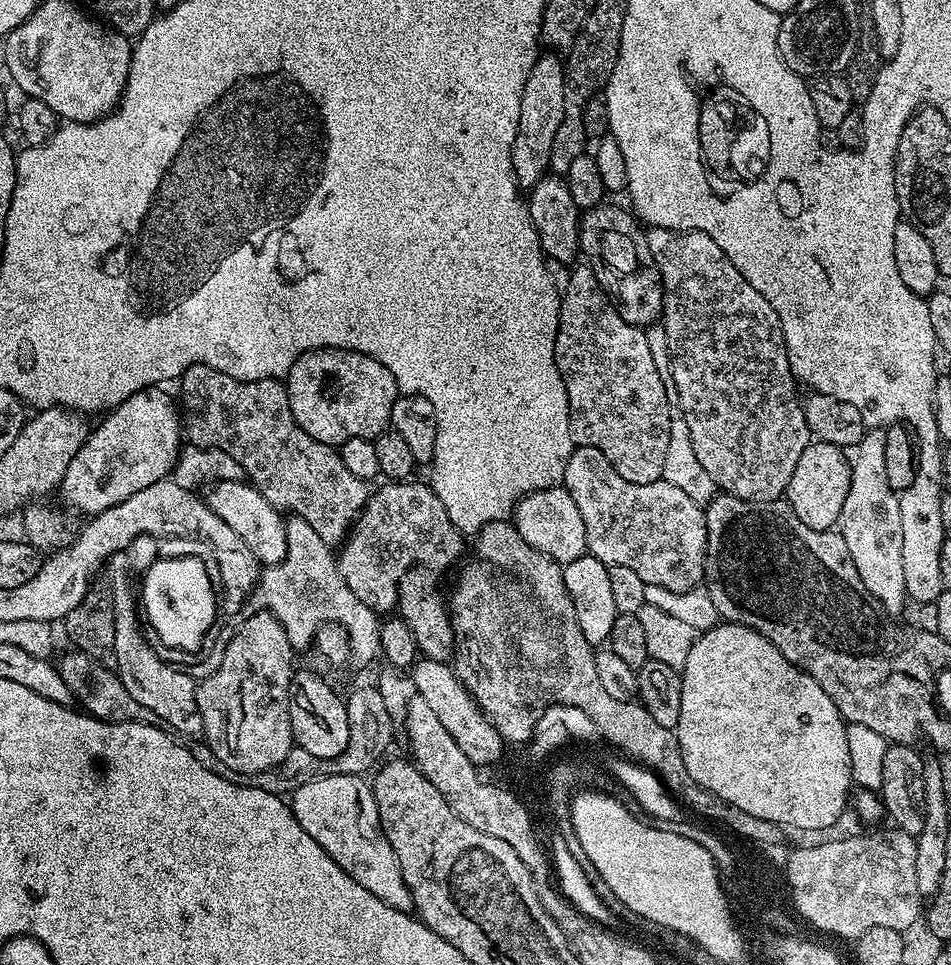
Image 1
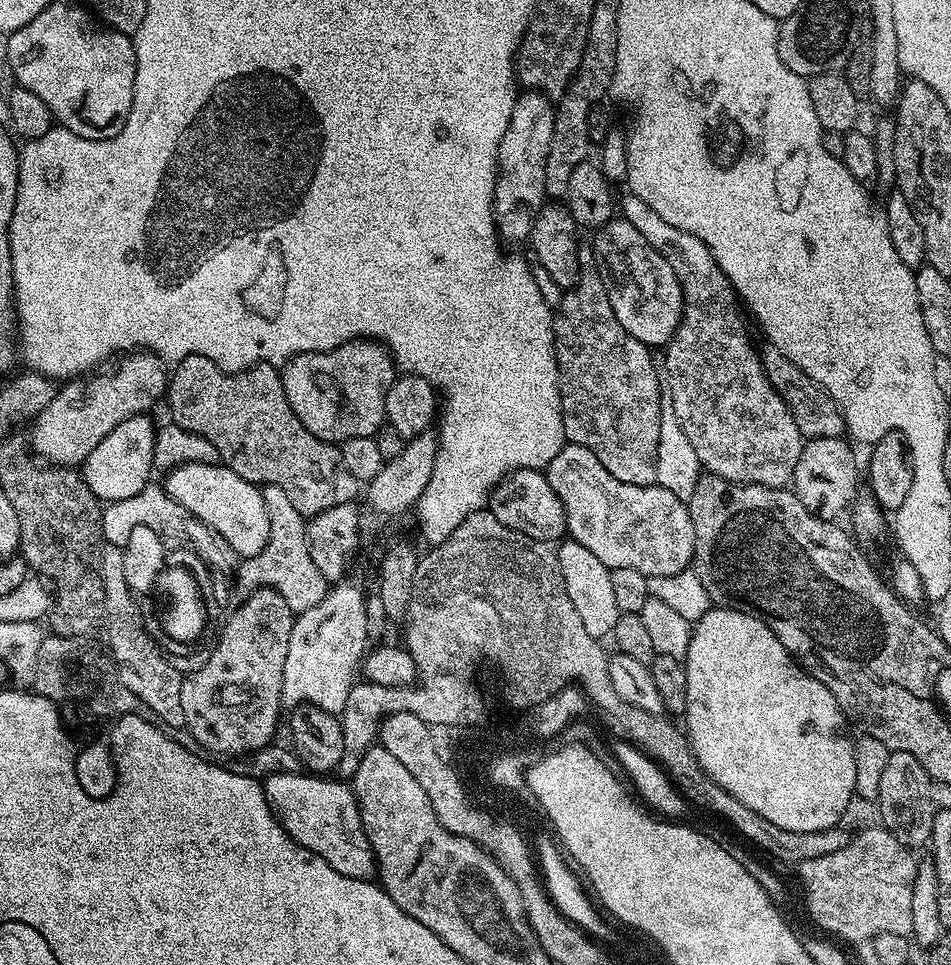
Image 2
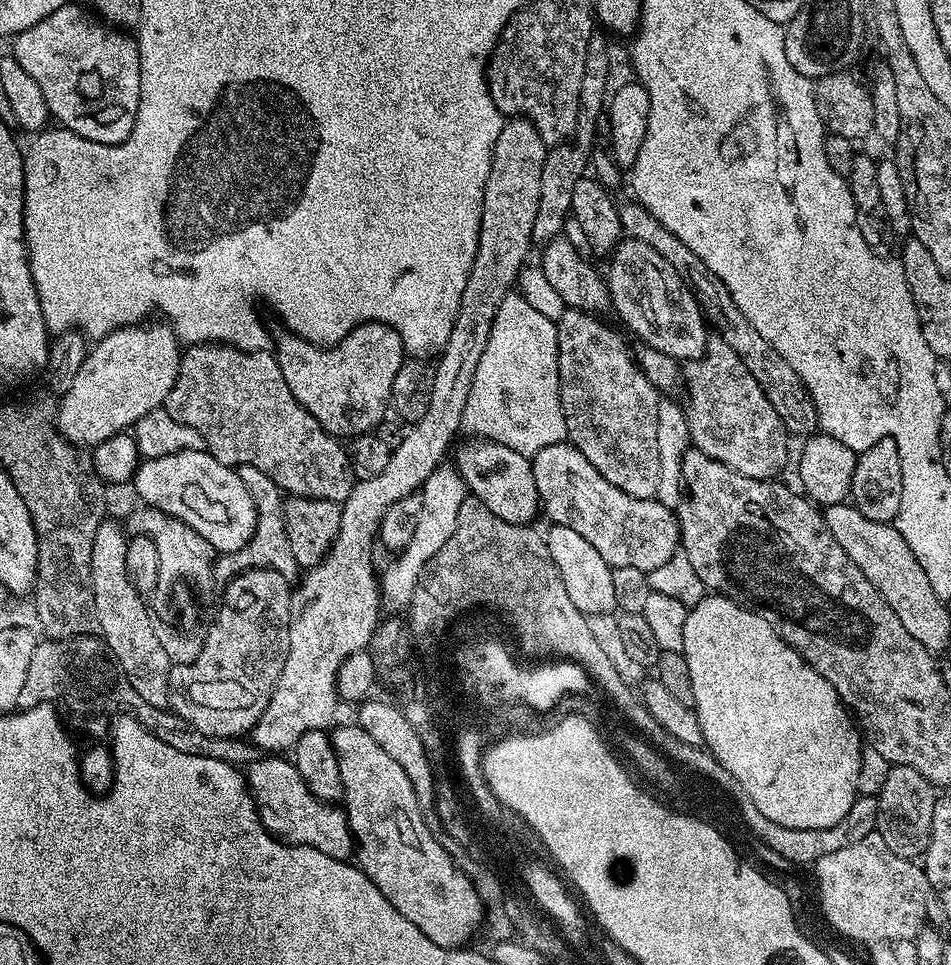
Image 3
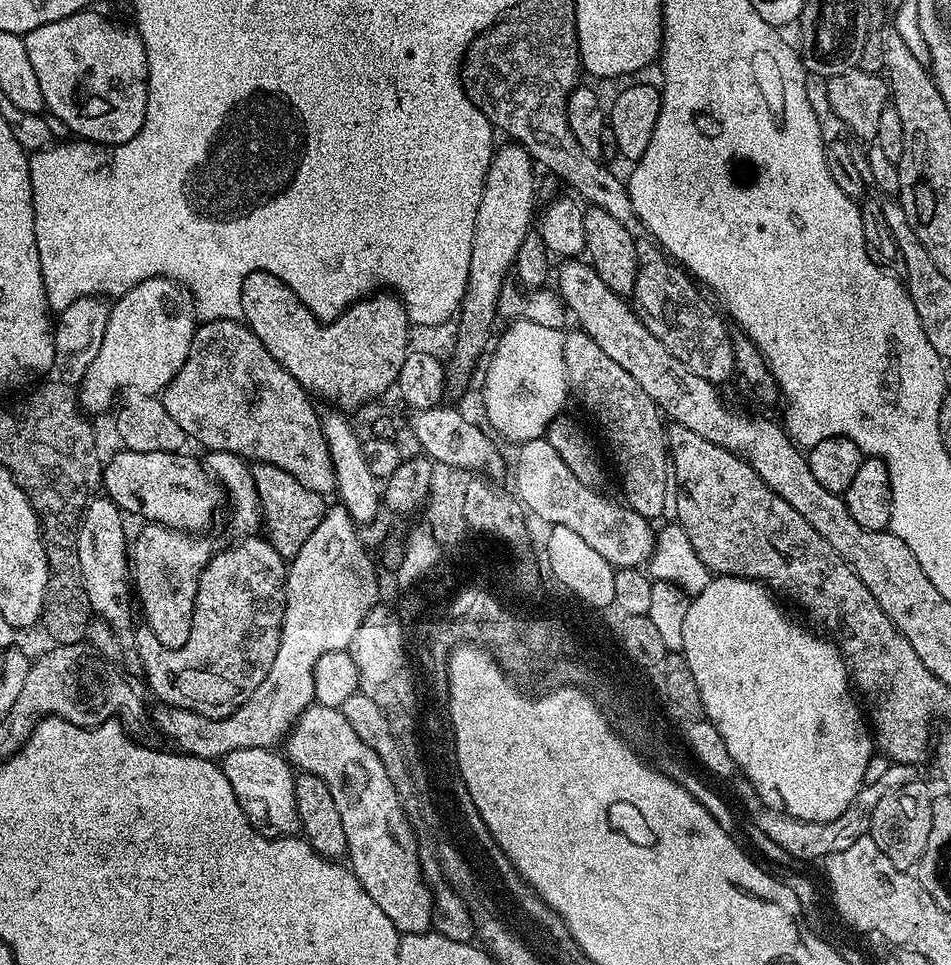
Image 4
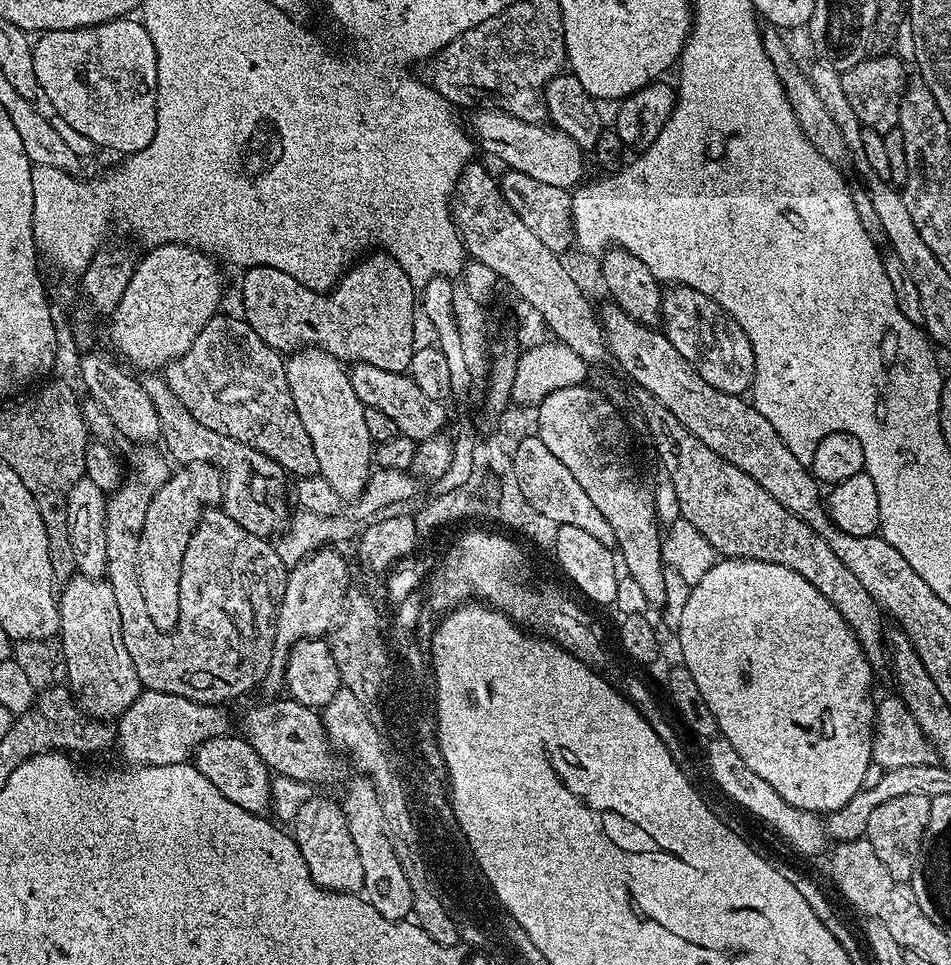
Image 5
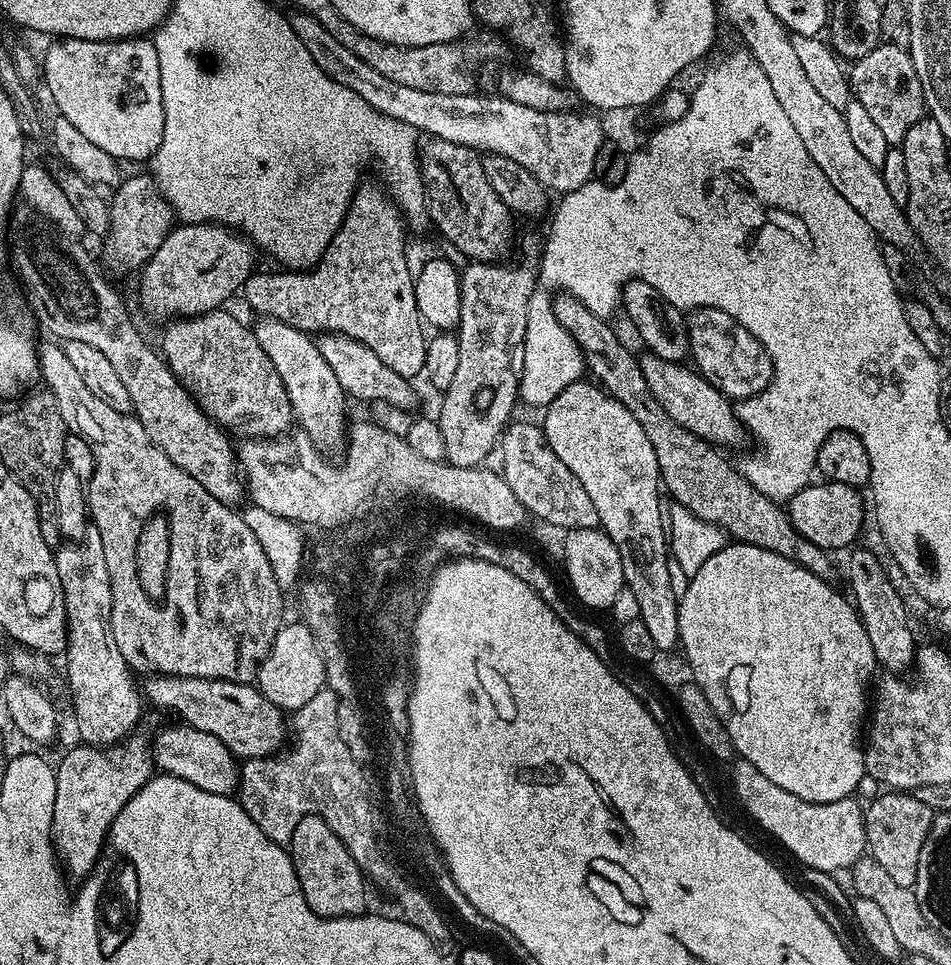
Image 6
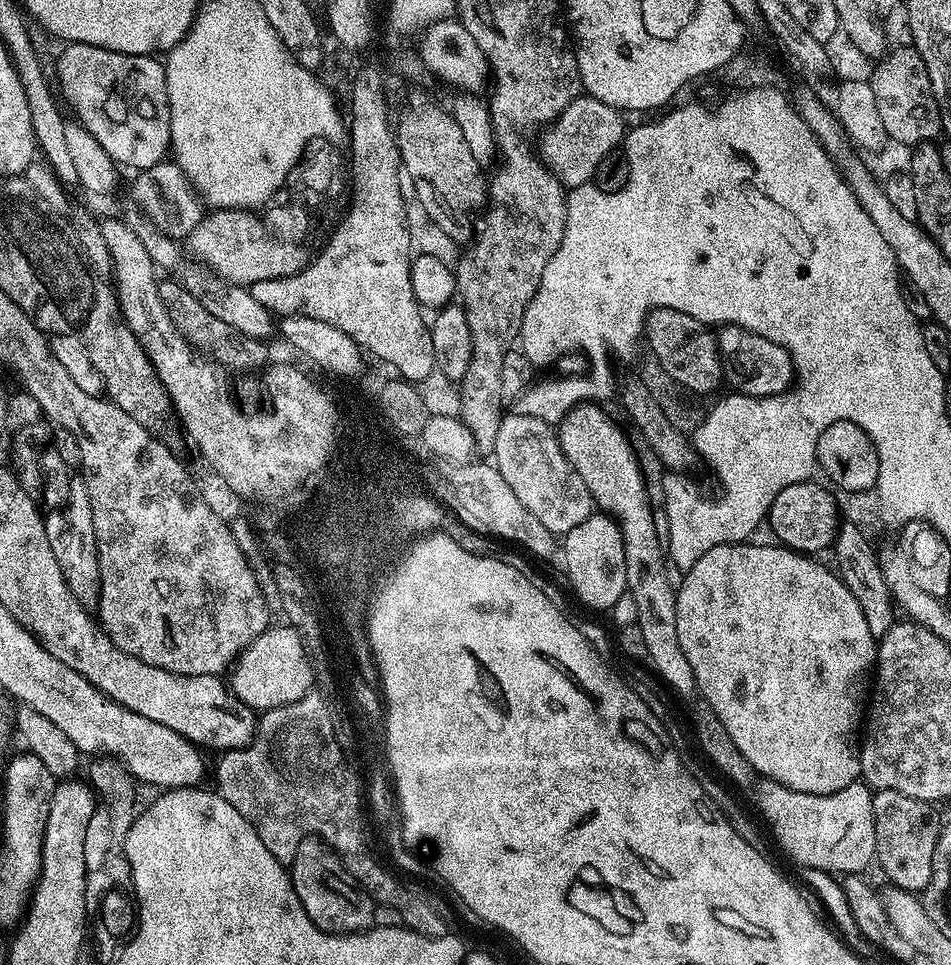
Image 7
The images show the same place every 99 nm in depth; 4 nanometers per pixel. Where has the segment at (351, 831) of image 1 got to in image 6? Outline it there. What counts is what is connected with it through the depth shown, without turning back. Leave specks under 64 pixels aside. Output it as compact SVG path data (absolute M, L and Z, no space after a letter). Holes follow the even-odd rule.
M176 722L173 728L164 728L157 734L156 744L154 743L154 764L161 773L182 778L198 786L198 790L206 790L210 794L232 796L240 784L240 768L232 751L222 742L218 742L214 734L190 728L183 722Z

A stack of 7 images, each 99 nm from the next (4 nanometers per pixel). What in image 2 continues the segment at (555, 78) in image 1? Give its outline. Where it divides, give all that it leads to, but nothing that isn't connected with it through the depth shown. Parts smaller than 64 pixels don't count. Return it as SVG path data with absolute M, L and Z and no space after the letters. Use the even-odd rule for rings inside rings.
M524 90L514 102L510 126L502 134L496 163L496 185L492 213L496 219L496 235L501 241L516 244L532 234L534 218L546 203L546 154L550 154L550 138L554 138L556 104L539 90Z

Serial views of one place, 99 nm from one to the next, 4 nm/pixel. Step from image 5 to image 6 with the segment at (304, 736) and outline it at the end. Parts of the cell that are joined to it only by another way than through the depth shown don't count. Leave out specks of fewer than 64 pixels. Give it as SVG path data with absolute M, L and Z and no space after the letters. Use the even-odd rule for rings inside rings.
M155 674L149 675L145 680L148 681L142 684L142 692L149 705L152 703L164 712L173 712L176 718L190 728L214 734L214 738L225 744L237 758L258 760L261 756L273 755L285 747L285 713L278 706L274 706L274 702L265 698L259 687L252 684L235 684L229 680Z

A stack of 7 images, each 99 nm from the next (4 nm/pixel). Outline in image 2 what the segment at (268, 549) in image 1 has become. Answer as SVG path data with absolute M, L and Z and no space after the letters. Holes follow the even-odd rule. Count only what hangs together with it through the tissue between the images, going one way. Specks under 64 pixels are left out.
M183 464L173 468L163 477L162 487L194 518L206 522L212 532L222 534L235 550L237 557L258 554L270 538L270 514L266 510L263 491L257 485L246 482L234 470L218 464Z

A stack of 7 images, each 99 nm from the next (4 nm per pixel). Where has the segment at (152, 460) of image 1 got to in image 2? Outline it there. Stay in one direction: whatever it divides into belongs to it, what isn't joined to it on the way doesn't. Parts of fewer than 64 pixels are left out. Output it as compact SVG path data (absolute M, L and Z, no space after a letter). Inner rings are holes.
M141 414L134 418L126 418L122 426L114 426L94 450L84 459L82 475L86 486L101 502L111 502L122 498L134 498L143 488L149 487L148 480L154 475L152 459L154 458L154 438L157 425L148 421L147 415Z

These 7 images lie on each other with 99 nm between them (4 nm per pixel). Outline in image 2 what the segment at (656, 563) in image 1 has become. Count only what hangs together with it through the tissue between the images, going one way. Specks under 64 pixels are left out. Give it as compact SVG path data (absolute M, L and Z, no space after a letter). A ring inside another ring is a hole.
M565 443L564 449L550 461L546 475L565 507L567 535L586 546L590 554L598 557L598 562L610 570L616 567L638 570L646 577L689 571L694 554L694 522L688 513L687 503L670 494L670 490L657 483L630 486L626 482L618 482L618 478L614 478L614 474L610 474L610 470L606 470L606 466L586 450L586 446L569 443Z

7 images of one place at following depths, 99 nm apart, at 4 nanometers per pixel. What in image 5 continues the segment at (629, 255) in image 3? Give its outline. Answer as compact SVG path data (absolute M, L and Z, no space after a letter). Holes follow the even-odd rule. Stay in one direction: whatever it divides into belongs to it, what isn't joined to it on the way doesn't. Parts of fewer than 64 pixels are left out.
M677 284L664 292L660 319L662 331L674 350L678 350L678 354L682 354L682 358L686 358L686 362L690 362L690 366L694 366L696 373L706 378L714 390L731 396L744 396L751 389L756 363L750 338L746 338L742 326L734 322L722 305L698 290Z

